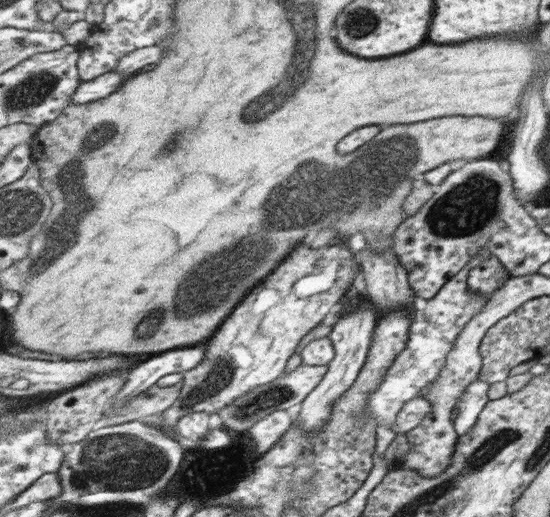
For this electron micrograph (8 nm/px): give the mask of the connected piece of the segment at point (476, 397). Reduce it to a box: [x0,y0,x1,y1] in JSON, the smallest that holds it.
[455,374,489,436]

